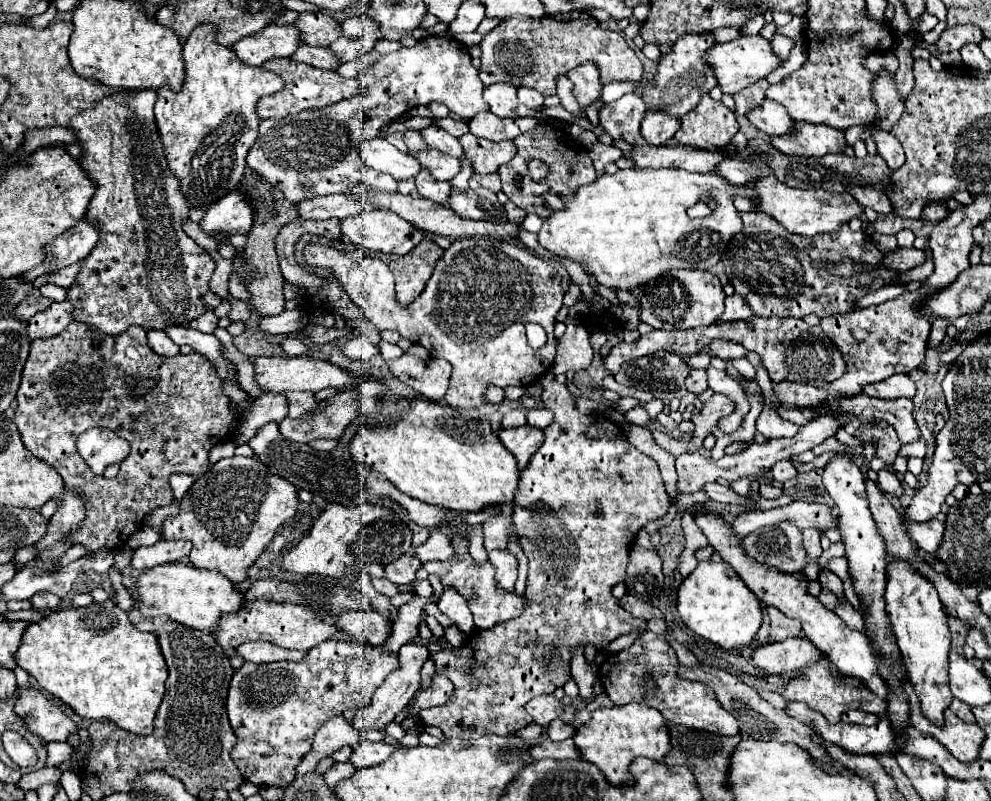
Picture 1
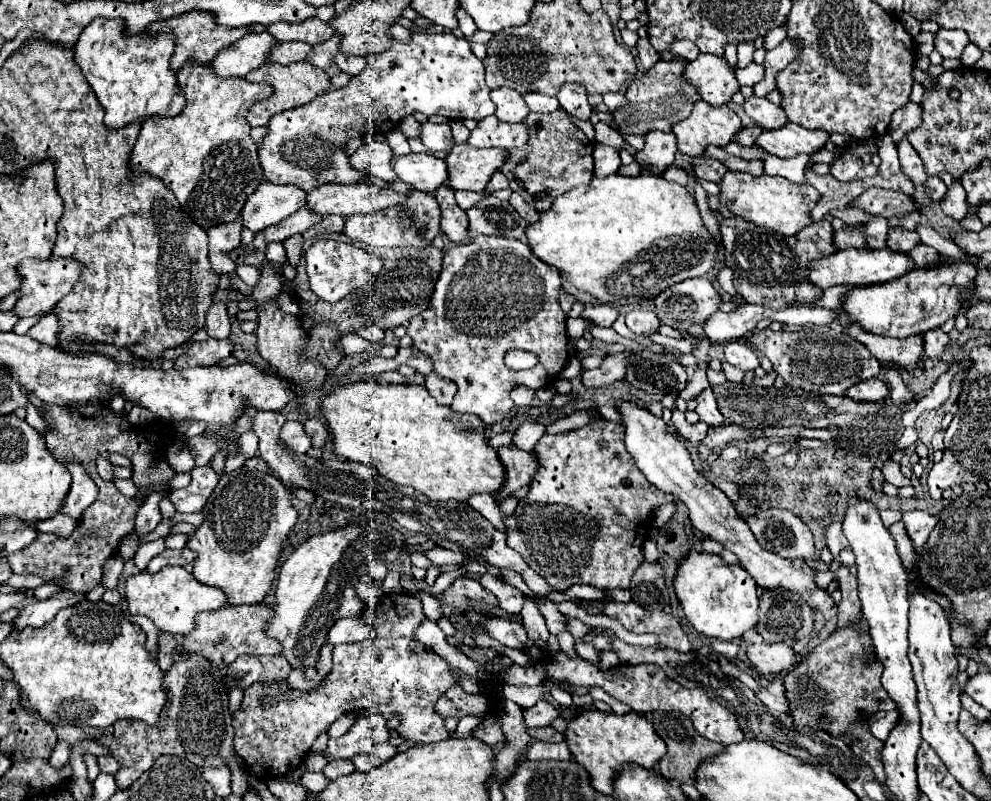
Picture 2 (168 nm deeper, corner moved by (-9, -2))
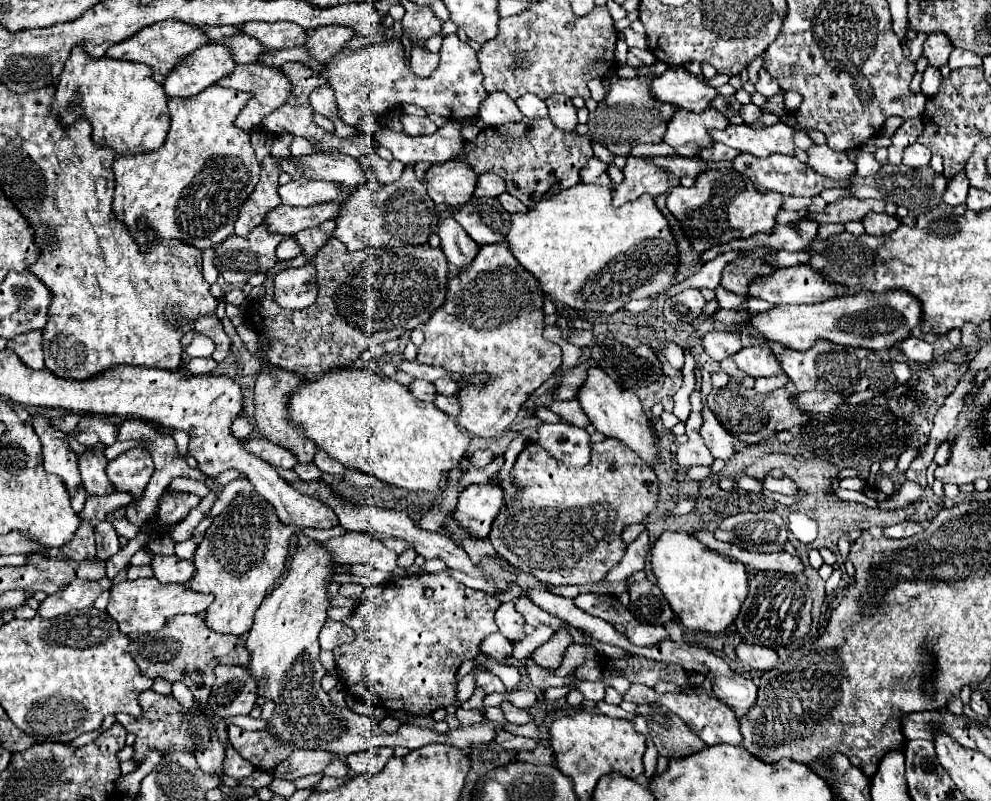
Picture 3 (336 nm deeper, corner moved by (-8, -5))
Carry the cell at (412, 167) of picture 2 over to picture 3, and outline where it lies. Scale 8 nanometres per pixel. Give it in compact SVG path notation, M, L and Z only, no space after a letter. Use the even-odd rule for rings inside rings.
M371 153L371 155L363 155L359 159L363 165L365 165L365 171L369 175L371 181L379 181L383 185L391 185L395 183L401 173L405 171L405 165L401 161L385 161L381 159L377 153Z

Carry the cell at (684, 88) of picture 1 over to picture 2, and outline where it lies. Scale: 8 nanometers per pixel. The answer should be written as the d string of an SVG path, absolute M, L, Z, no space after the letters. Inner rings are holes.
M658 60L646 74L632 80L626 90L628 104L612 114L616 130L622 134L646 136L652 130L670 132L676 122L684 120L692 104L700 100L698 92L686 80L682 80L684 68L686 68L686 60L672 60L672 62Z

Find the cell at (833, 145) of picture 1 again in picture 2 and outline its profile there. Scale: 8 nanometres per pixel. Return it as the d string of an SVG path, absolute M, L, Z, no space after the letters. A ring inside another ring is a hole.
M788 122L778 130L764 130L756 144L764 148L768 154L778 158L790 158L796 154L814 154L816 150L824 148L830 136L822 130L806 130L800 124Z

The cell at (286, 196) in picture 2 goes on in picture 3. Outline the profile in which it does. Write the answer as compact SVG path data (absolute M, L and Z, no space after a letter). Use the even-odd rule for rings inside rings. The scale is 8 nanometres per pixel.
M295 179L291 183L279 185L279 197L283 205L317 205L317 203L327 203L339 199L339 187L337 183L329 181L311 181L311 179Z

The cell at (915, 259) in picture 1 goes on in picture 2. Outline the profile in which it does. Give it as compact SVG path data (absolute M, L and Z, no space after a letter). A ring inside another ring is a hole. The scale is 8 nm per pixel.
M848 248L848 250L838 250L826 258L812 260L810 262L810 282L818 284L818 288L826 290L830 286L838 284L850 284L850 286L870 286L870 284L882 284L888 280L896 280L910 272L914 268L914 260L904 254L904 252L892 252L888 248L884 250L858 250L858 248Z

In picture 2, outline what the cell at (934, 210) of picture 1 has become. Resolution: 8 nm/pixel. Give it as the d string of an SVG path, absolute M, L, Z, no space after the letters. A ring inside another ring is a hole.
M956 180L956 182L948 188L946 196L940 200L940 206L942 206L942 210L944 210L948 216L952 216L954 220L960 220L960 218L966 216L966 212L968 212L968 200L966 200L966 190L962 188L960 180Z

